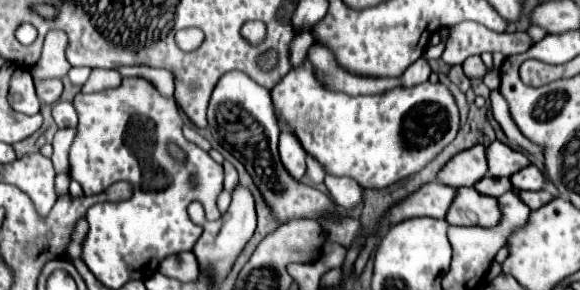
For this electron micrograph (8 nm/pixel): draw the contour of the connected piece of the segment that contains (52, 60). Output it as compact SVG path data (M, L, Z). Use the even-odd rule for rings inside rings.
M60 30L47 33L43 43L43 53L37 65L31 67L31 75L35 81L43 79L63 79L69 71L69 61L65 59L67 35Z

